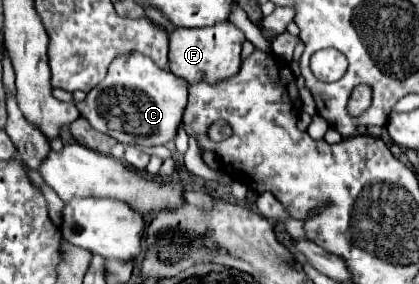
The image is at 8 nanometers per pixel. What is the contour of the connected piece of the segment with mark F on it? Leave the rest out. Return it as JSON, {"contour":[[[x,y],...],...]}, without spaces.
{"contour":[[[223,21],[203,29],[175,29],[169,43],[169,69],[173,75],[183,77],[187,83],[209,83],[215,85],[239,73],[241,69],[241,43],[245,35],[231,23]]]}

